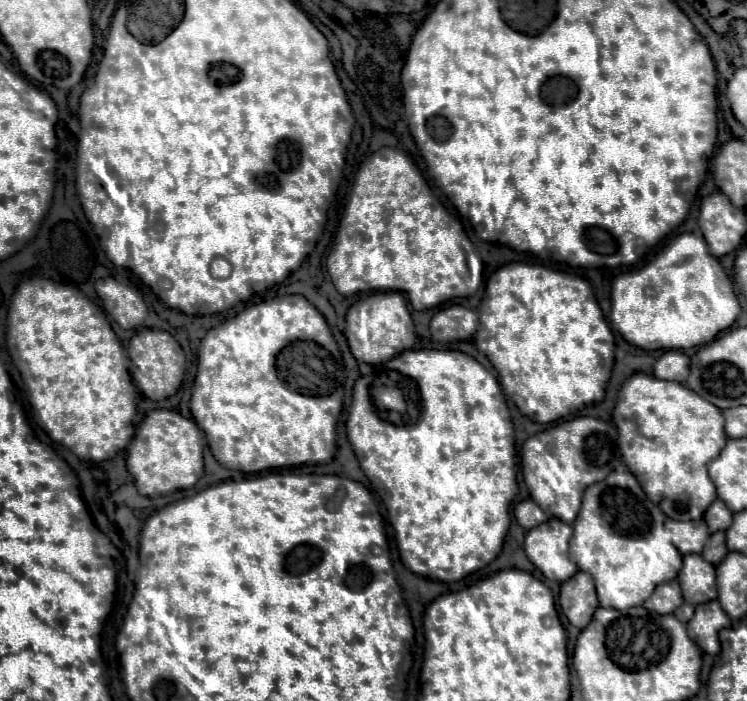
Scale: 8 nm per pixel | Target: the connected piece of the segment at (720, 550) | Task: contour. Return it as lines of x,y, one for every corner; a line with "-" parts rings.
715,532
715,534
711,534
701,556
703,556
707,562
711,562
711,564
719,564
725,554
727,554
725,532

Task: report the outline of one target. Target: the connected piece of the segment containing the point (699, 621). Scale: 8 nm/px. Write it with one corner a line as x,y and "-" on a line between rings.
717,600
695,606
695,616
687,622
689,636
707,654
719,654
719,630
731,624

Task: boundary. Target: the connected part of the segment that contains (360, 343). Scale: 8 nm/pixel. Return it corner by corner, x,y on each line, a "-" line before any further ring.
375,292
347,310
345,336
353,356
367,364
383,364
415,344
415,328
405,298
399,292

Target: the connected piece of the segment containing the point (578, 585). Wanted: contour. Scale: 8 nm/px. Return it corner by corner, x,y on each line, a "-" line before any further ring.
577,572
571,580
565,580
561,584
559,604
567,620
575,628
583,630
599,606
593,578
587,572

